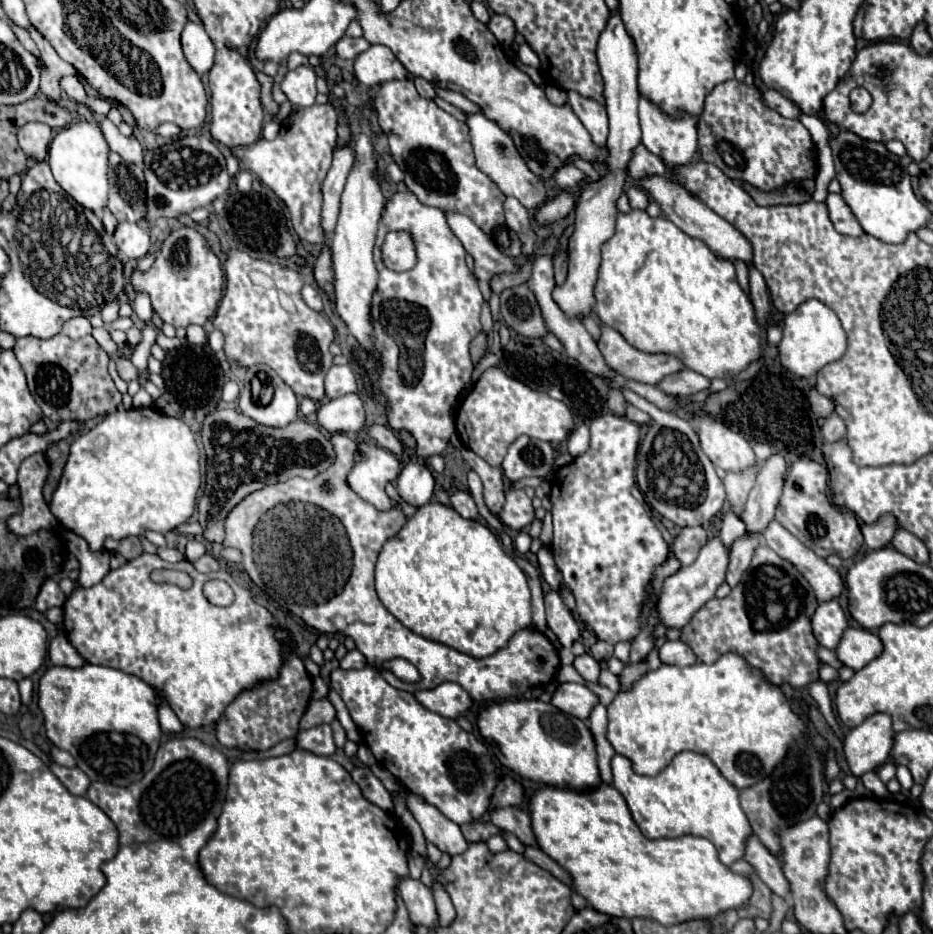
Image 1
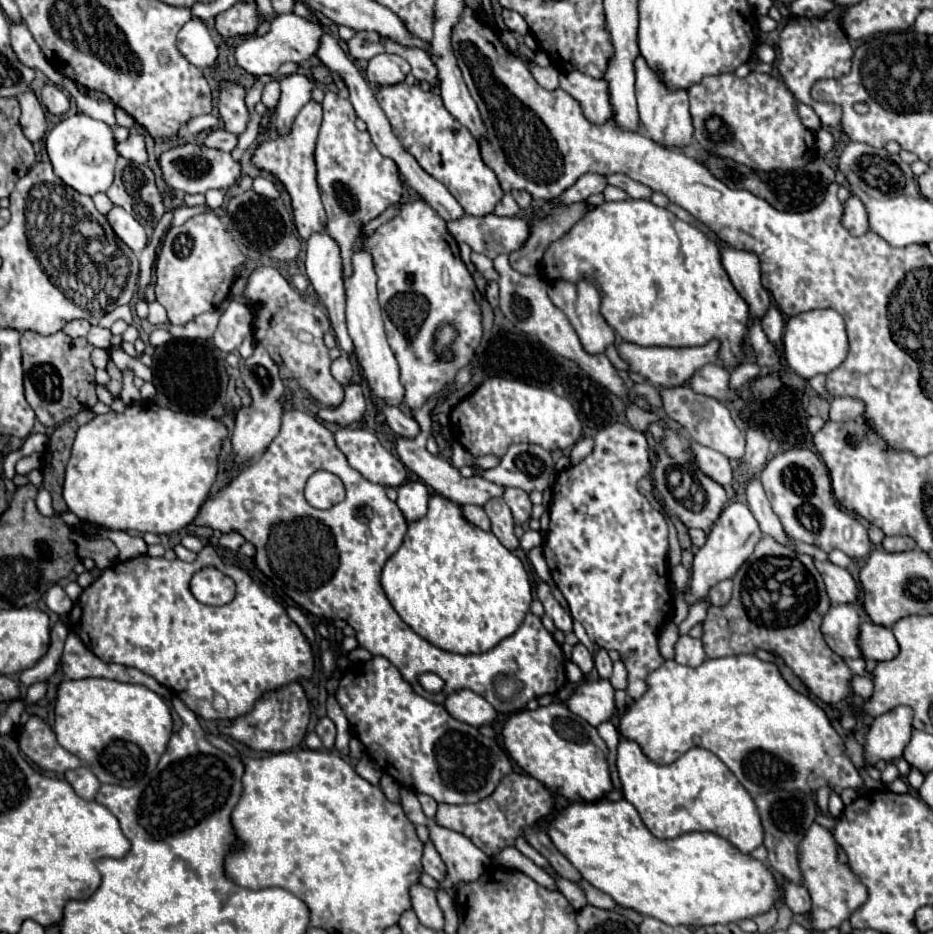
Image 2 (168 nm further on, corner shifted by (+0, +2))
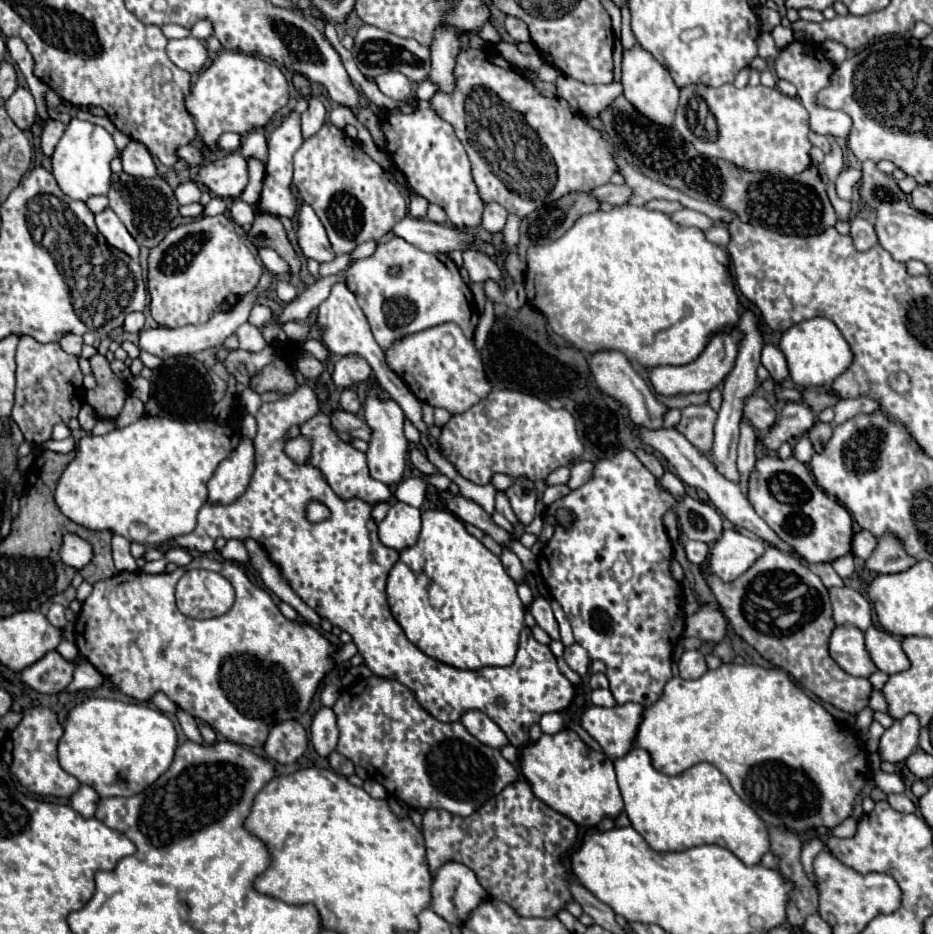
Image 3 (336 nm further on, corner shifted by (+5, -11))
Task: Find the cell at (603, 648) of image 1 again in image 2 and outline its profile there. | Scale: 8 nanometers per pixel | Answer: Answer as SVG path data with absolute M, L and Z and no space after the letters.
M599 650L595 654L595 670L597 670L597 674L601 678L609 678L611 676L611 660L609 660L605 650Z

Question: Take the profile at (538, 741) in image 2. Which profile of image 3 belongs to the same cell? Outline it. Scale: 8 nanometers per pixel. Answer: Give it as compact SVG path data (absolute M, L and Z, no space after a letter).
M572 729L542 735L536 743L526 745L520 751L520 771L538 799L580 827L596 827L606 815L614 819L624 807L612 759L604 753L592 751Z

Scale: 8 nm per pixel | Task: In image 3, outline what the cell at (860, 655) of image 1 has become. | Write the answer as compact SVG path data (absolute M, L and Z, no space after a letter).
M870 627L864 633L864 641L866 641L866 649L868 649L874 665L880 671L894 675L894 673L900 673L906 667L910 667L904 651L900 647L900 641L896 637L892 637L890 633L886 633L878 627Z

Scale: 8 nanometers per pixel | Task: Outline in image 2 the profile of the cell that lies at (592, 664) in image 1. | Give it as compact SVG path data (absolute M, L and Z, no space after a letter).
M577 642L575 646L573 646L573 662L585 672L585 674L589 674L591 670L593 670L593 656L589 654L589 650L581 644L581 642Z

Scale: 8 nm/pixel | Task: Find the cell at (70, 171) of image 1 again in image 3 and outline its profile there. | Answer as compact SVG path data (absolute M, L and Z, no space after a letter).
M72 119L56 145L52 153L52 175L58 183L58 187L76 201L86 201L94 195L106 195L110 189L110 161L118 155L118 149L114 145L112 135L100 127L92 125L88 121Z

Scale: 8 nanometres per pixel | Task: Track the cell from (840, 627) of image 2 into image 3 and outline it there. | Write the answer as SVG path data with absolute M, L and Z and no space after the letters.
M838 625L830 635L830 657L854 677L870 677L876 667L864 647L864 633L854 625Z

